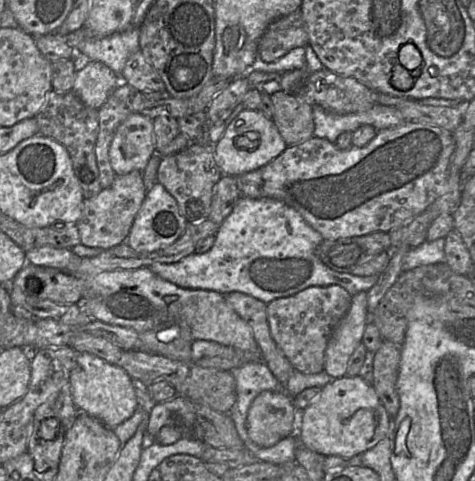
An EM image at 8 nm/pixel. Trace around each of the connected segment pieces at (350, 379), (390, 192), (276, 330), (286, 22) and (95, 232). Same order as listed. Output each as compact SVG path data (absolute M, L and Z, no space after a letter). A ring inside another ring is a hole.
M345 376L327 383L318 397L303 410L298 441L310 450L324 456L351 458L377 445L390 432L390 416L381 403L372 384L362 377Z
M411 121L378 131L363 147L352 145L345 150L338 149L335 143L327 139L313 136L301 144L288 146L264 167L236 176L237 186L242 196L272 198L291 206L323 239L335 240L388 232L407 224L445 192L454 149L454 136L449 131Z
M339 285L312 286L292 296L267 304L270 333L293 368L307 374L324 370L325 351L329 338L347 313L352 295Z
M301 8L274 20L264 32L258 54L266 62L275 62L297 47L309 45L309 36Z
M134 170L116 175L109 187L102 189L95 197L84 199L81 216L76 222L81 244L106 250L125 242L145 196L143 172Z

